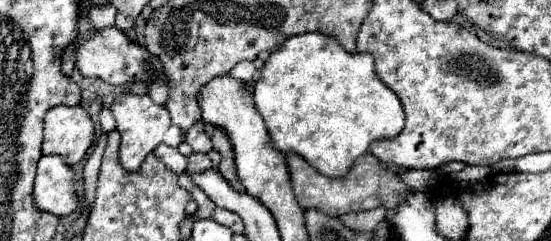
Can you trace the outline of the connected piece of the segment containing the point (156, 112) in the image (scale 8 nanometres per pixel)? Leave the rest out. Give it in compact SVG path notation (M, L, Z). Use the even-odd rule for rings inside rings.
M124 93L124 95L116 97L116 101L112 103L112 115L116 119L116 129L122 135L120 165L130 173L138 171L144 157L148 153L152 153L160 143L166 143L170 147L178 147L182 143L180 129L176 129L176 125L172 125L168 111L164 107L156 105L148 95Z

